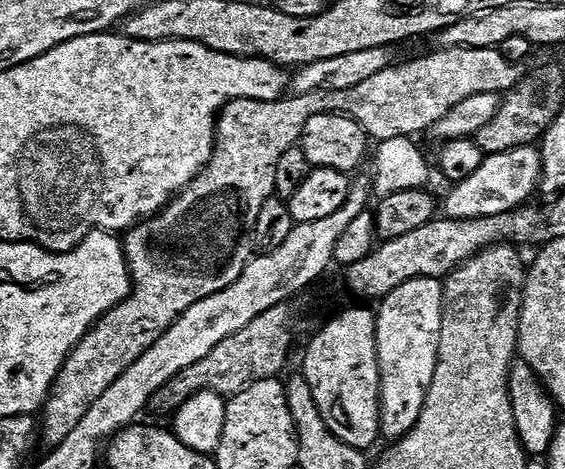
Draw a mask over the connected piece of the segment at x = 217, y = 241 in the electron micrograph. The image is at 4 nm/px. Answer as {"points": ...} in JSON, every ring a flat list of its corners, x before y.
{"points":[[440,47,438,51,419,56,416,60,407,60,404,64,392,63,389,68,352,89,291,94,278,100,230,100,219,113,215,125,215,152,207,167,158,216,144,219,122,237,123,253,127,255,133,287,116,308,104,314,84,334,64,362,63,369,55,379,54,389,41,409,41,440,47,446,65,442,65,438,77,430,77,422,89,414,89,406,93,406,93,402,97,402,97,398,101,398,101,394,105,394,105,390,113,386,113,382,129,366,133,366,179,316,185,314,194,303,219,292,219,275,230,266,243,240,243,231,246,228,248,231,254,225,257,214,261,214,261,206,275,196,275,175,281,154,300,143,305,122,309,122,309,118,326,112,338,112,356,120,375,142,402,136,415,138,418,132,426,128,427,131,434,129,435,124,441,122,441,118,445,118,453,106,461,106,465,98,473,98,473,94,505,94,517,86,521,78,520,65,505,58,498,48]]}

